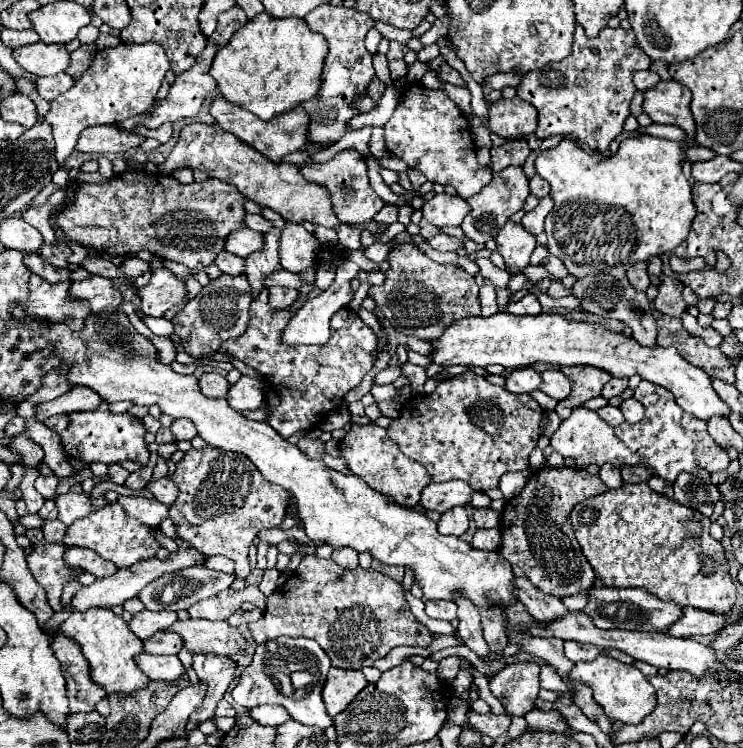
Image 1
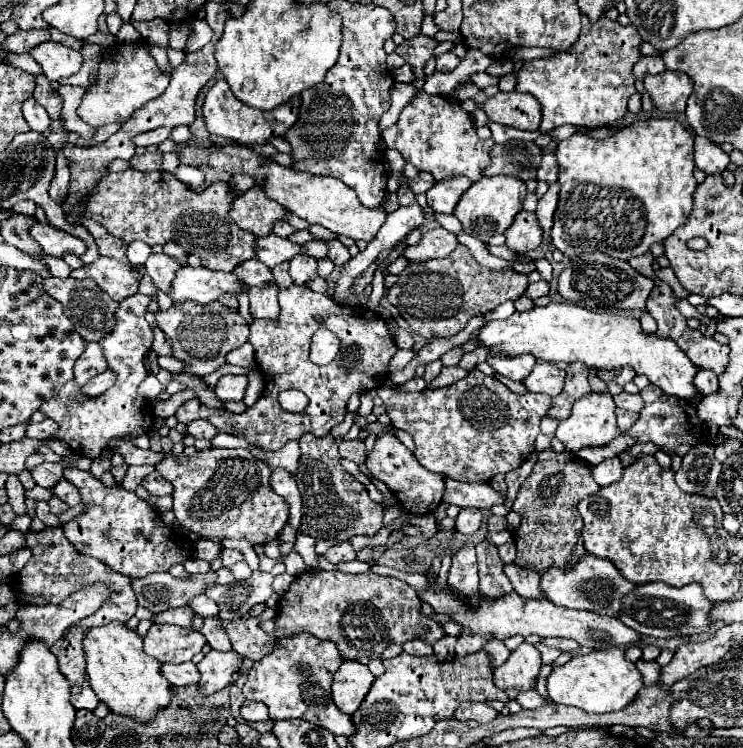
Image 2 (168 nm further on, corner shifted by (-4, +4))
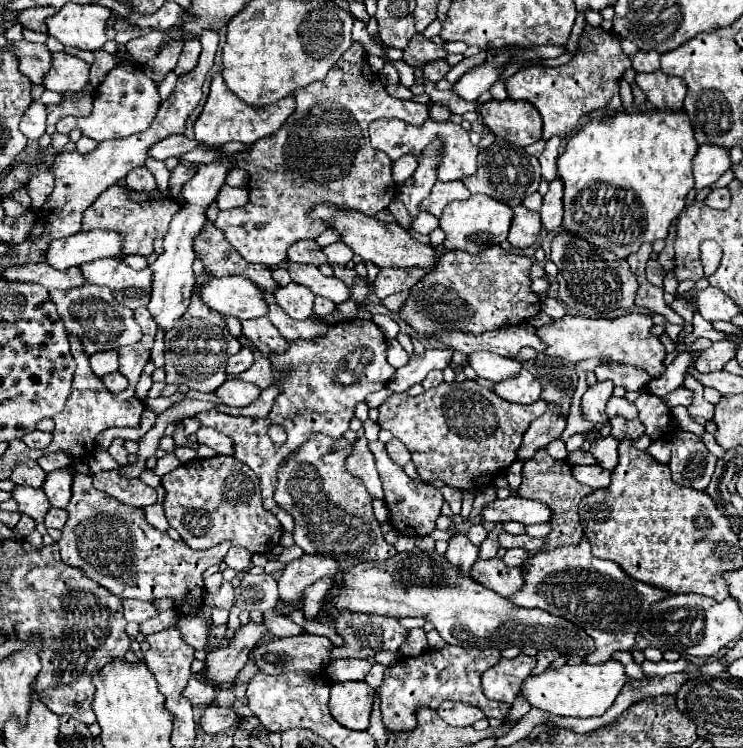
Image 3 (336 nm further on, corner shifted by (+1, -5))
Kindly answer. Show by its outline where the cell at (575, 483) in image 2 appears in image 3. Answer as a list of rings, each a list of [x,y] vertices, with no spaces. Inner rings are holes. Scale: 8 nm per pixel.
[[[539,450],[531,460],[527,460],[523,464],[523,482],[519,486],[519,496],[521,498],[529,498],[529,500],[541,500],[545,502],[551,510],[551,526],[553,532],[547,536],[547,546],[539,552],[545,550],[555,550],[559,546],[567,546],[567,544],[577,544],[583,536],[583,528],[577,516],[577,504],[581,502],[583,496],[587,496],[591,492],[589,486],[583,486],[581,482],[577,482],[571,474],[571,466],[565,460],[555,460],[547,454],[547,450]]]

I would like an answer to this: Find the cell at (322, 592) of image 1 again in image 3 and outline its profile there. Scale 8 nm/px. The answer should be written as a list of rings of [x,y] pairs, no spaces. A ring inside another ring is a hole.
[[[331,608],[327,612],[335,618],[335,630],[345,640],[345,646],[333,648],[333,652],[331,652],[333,658],[369,658],[369,656],[375,656],[381,650],[397,652],[401,642],[407,638],[407,630],[395,618],[389,618],[389,616],[337,612],[337,610],[331,610]]]

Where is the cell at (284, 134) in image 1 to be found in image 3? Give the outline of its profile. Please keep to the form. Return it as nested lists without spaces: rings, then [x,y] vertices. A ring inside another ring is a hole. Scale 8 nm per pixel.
[[[215,72],[209,98],[205,102],[201,116],[195,122],[195,140],[209,144],[209,146],[219,146],[219,144],[225,144],[231,140],[251,146],[259,138],[265,138],[265,136],[271,136],[273,132],[277,132],[283,126],[283,122],[287,120],[287,116],[291,114],[291,110],[295,110],[293,96],[287,96],[271,106],[259,106],[259,110],[255,110],[255,106],[247,106],[245,102],[239,102],[239,98],[235,98],[235,94],[231,94],[231,90],[227,90],[227,84],[223,82],[221,72]]]

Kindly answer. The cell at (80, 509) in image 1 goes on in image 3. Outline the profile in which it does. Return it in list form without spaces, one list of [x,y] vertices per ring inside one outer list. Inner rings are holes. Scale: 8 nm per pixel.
[[[53,470],[47,474],[47,478],[43,482],[43,490],[49,496],[51,506],[65,508],[69,504],[71,482],[73,482],[71,470]]]

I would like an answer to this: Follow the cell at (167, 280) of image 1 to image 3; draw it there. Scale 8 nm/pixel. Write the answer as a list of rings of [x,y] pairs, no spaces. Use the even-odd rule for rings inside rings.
[[[243,276],[213,278],[201,286],[201,300],[223,316],[237,316],[239,320],[267,316],[267,302],[263,302],[263,288]]]

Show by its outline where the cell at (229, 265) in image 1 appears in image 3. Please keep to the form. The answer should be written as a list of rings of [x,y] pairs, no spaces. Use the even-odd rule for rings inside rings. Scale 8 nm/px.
[[[271,292],[265,294],[265,300],[269,304],[269,320],[275,324],[275,328],[283,334],[287,342],[293,340],[311,340],[317,336],[327,334],[327,330],[333,326],[333,322],[325,318],[307,318],[307,320],[293,320],[275,304],[275,296]]]

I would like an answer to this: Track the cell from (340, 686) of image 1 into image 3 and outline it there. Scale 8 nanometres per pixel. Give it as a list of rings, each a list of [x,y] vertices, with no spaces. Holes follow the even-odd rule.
[[[339,682],[331,686],[329,712],[349,730],[367,730],[375,690],[367,682]]]

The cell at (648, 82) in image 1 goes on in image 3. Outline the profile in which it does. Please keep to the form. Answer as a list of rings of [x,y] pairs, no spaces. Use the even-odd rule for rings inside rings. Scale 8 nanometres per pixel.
[[[637,50],[629,58],[631,58],[635,72],[655,72],[655,70],[659,70],[659,54],[655,54],[655,50],[651,50],[651,52]]]

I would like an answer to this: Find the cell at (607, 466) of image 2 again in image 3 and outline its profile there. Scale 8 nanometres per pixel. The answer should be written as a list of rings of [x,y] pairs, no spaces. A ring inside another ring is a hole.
[[[593,464],[593,466],[573,466],[573,476],[577,478],[577,482],[587,484],[593,490],[607,488],[609,482],[611,482],[611,472],[603,470],[597,464]]]

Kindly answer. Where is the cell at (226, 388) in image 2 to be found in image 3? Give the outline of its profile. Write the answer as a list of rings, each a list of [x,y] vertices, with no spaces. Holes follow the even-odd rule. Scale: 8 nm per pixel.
[[[227,380],[215,390],[215,394],[223,400],[223,404],[243,408],[243,406],[253,404],[259,398],[261,388],[243,380]]]

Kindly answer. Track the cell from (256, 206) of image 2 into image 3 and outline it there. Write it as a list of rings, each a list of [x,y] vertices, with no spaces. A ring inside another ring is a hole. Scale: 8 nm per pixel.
[[[353,42],[351,48],[339,58],[339,62],[327,72],[327,78],[321,82],[313,82],[303,90],[295,90],[295,110],[287,118],[287,122],[271,136],[257,140],[249,152],[231,154],[239,168],[249,172],[249,204],[233,210],[219,212],[213,222],[227,238],[227,242],[251,264],[277,266],[287,258],[287,248],[299,240],[315,240],[329,226],[322,220],[309,215],[311,208],[319,202],[331,202],[333,206],[341,206],[343,210],[357,210],[361,214],[373,216],[379,210],[385,210],[395,198],[397,184],[393,180],[391,168],[393,160],[387,154],[373,150],[367,142],[369,124],[379,118],[399,118],[407,124],[421,126],[429,108],[423,104],[415,104],[411,100],[397,100],[389,96],[379,78],[373,78],[373,72],[367,64],[367,54],[361,44]]]

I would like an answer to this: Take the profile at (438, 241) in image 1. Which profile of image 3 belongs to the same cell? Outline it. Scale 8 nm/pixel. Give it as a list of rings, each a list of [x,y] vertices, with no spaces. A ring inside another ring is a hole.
[[[383,268],[375,282],[373,282],[373,292],[379,298],[387,298],[399,290],[409,290],[413,288],[421,278],[425,276],[423,270],[419,268],[411,268],[411,270],[403,270],[403,268]]]

